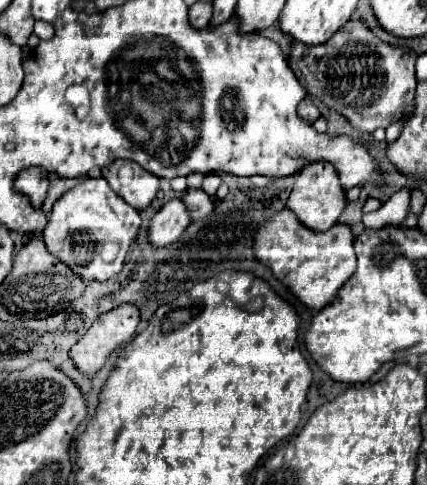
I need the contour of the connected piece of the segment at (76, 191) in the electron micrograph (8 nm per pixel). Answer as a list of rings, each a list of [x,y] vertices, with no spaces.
[[[103,177],[85,179],[55,201],[51,217],[43,229],[43,241],[47,251],[67,263],[67,267],[71,267],[83,281],[107,281],[121,271],[139,225],[139,211],[119,199]]]

